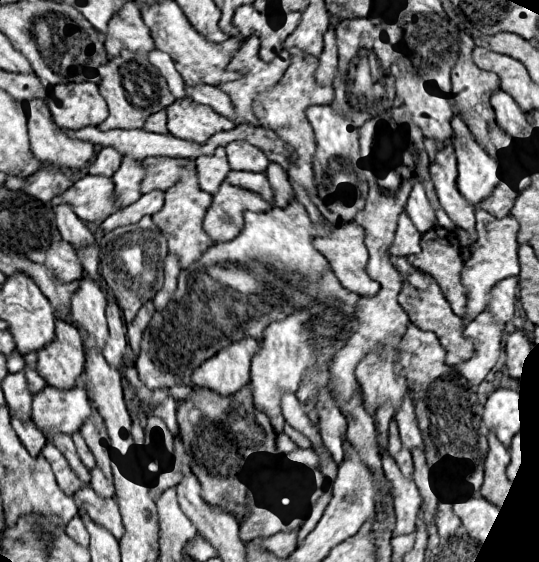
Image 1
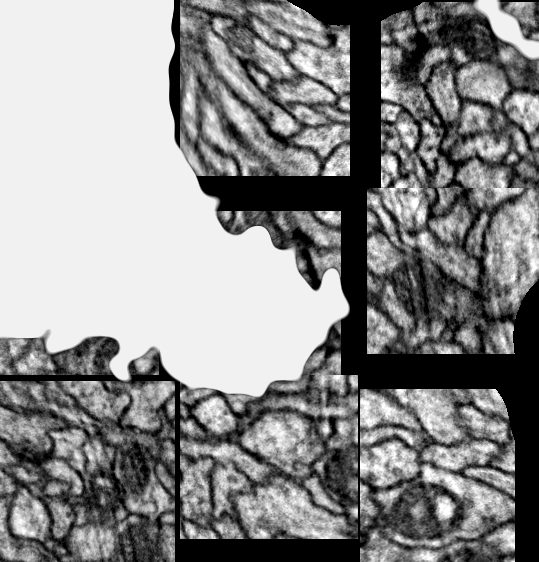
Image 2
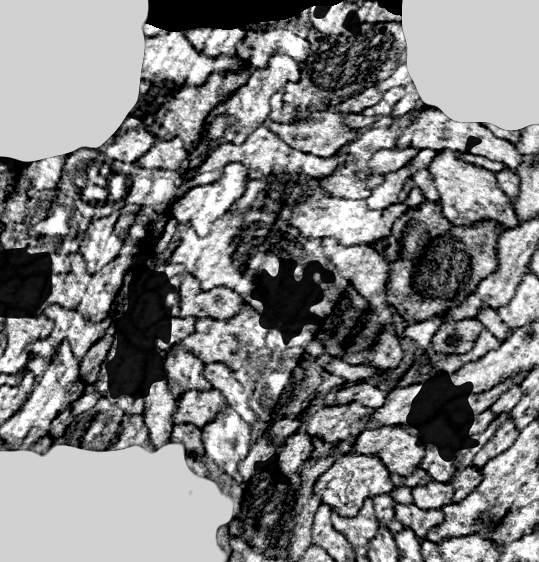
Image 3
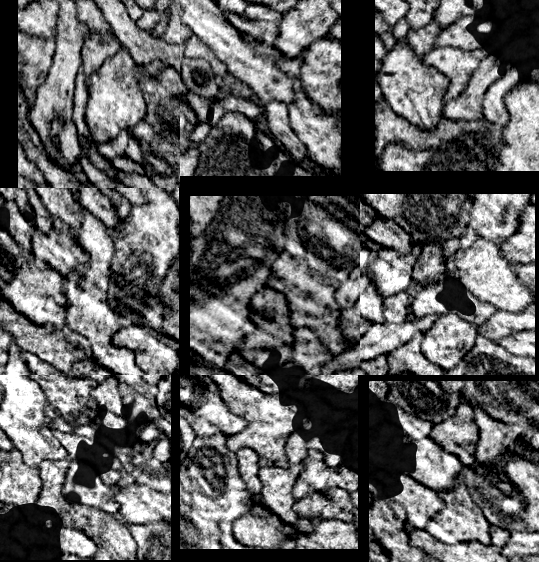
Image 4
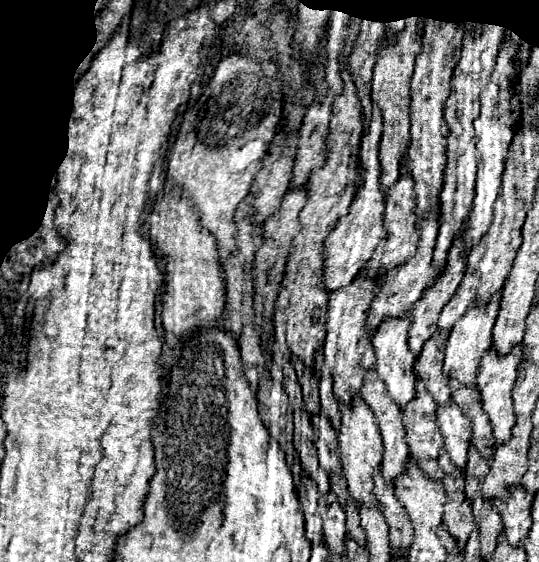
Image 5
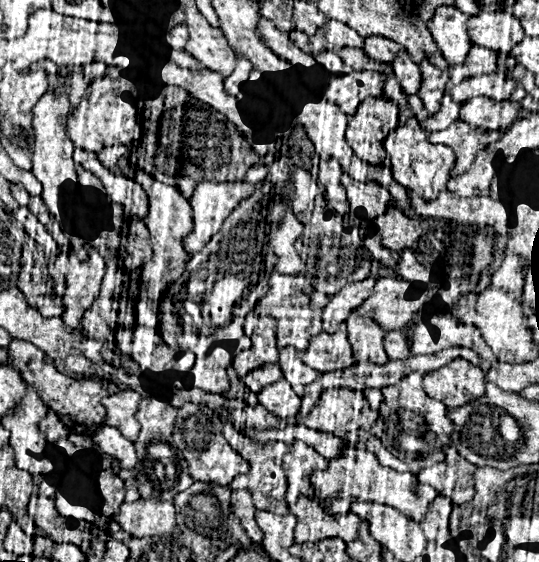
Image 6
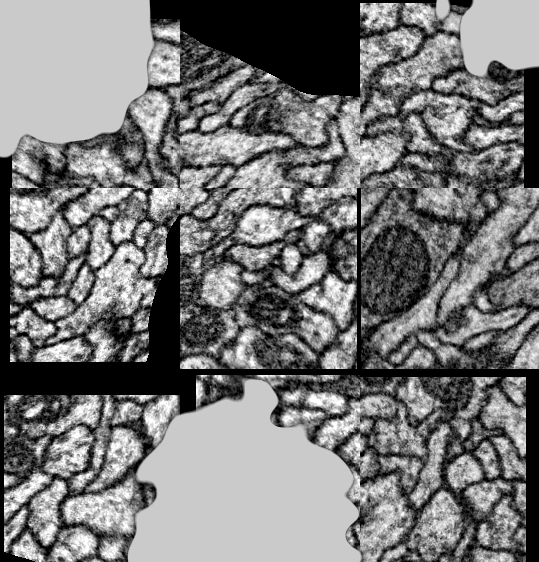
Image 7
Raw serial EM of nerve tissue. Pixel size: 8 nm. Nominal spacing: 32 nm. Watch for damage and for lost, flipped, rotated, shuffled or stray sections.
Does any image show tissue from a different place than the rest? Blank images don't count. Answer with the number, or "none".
5

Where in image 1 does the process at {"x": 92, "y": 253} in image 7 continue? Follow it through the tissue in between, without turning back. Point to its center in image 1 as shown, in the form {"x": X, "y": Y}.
{"x": 63, "y": 473}

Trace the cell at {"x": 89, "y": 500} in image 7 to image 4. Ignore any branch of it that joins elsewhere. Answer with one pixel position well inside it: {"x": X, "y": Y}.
{"x": 483, "y": 269}

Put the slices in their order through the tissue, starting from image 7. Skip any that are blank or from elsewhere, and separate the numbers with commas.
7, 2, 6, 3, 1, 4

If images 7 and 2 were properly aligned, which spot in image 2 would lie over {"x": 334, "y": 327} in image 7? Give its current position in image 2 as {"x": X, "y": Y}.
{"x": 89, "y": 442}

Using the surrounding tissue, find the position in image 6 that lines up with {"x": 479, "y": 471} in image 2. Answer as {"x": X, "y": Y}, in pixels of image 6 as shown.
{"x": 538, "y": 391}

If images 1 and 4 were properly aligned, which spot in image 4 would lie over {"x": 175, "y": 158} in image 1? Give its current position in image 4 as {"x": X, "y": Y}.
{"x": 351, "y": 345}

